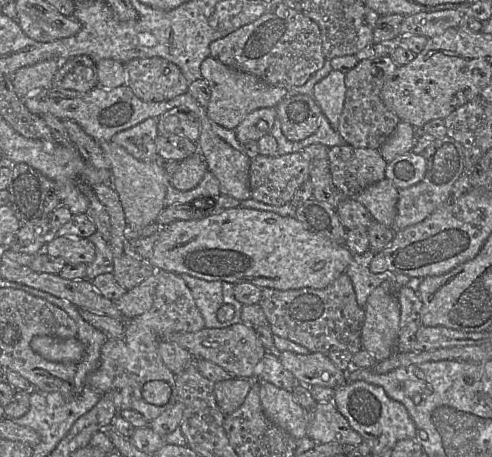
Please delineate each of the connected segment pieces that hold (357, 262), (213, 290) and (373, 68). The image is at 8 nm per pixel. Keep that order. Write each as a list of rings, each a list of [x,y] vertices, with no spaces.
[[[371,249],[363,254],[354,254],[353,260],[345,270],[352,283],[359,306],[364,307],[368,297],[384,281],[390,277],[389,271],[373,273],[370,270],[371,260],[376,252]]]
[[[180,274],[190,289],[195,303],[203,316],[205,328],[225,328],[232,324],[242,323],[240,313],[235,312],[231,321],[220,322],[217,319],[218,309],[224,305],[223,282],[206,281],[188,274]]]
[[[390,56],[359,61],[345,72],[346,94],[339,118],[338,133],[353,147],[379,149],[401,121],[382,102],[380,93],[385,80],[398,68]]]

